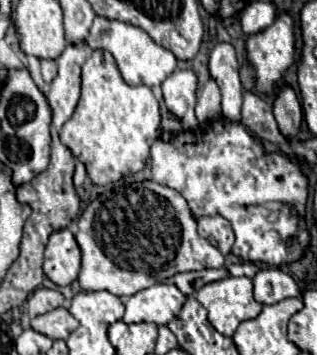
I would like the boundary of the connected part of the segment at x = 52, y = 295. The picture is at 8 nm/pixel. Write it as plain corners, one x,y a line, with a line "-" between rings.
39,287
27,299
27,311
29,311
31,317
43,315
43,313
47,313
51,309
57,309
57,307
63,307
63,305
65,305
65,297
59,291
45,289
45,287

